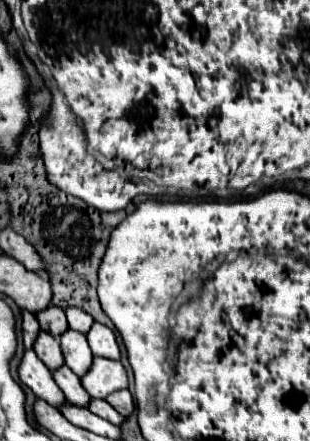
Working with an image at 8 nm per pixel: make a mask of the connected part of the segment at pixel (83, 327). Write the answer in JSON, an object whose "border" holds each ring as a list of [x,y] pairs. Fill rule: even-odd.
{"border":[[[69,307],[65,313],[67,313],[69,329],[79,331],[79,333],[83,333],[83,335],[85,335],[85,333],[91,329],[91,325],[95,323],[93,317],[89,317],[85,311],[81,311],[81,309],[77,309],[77,307]]]}

